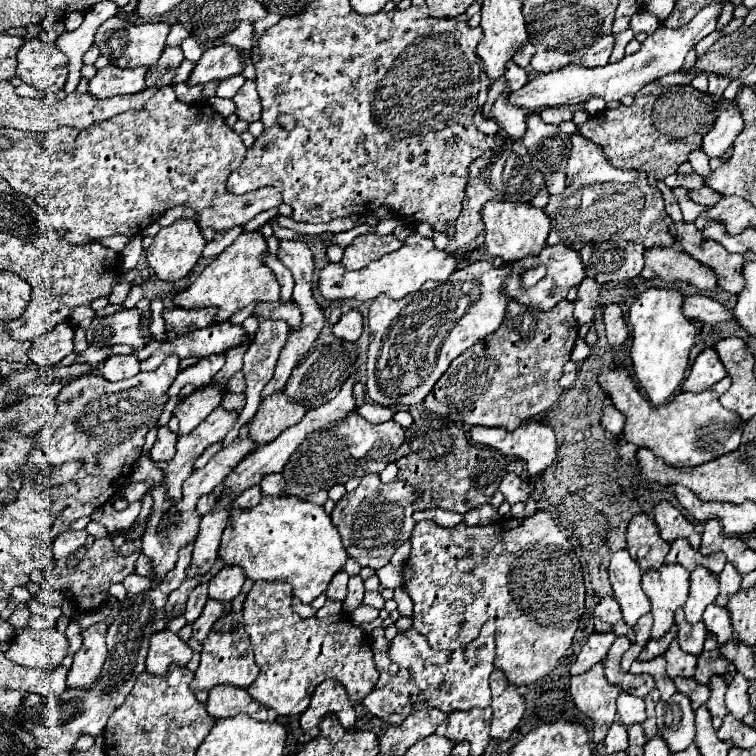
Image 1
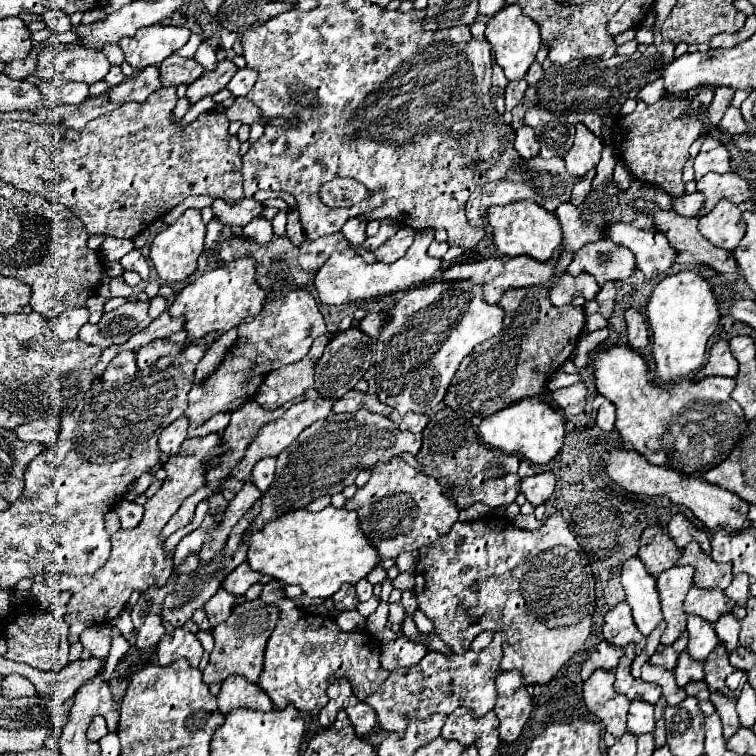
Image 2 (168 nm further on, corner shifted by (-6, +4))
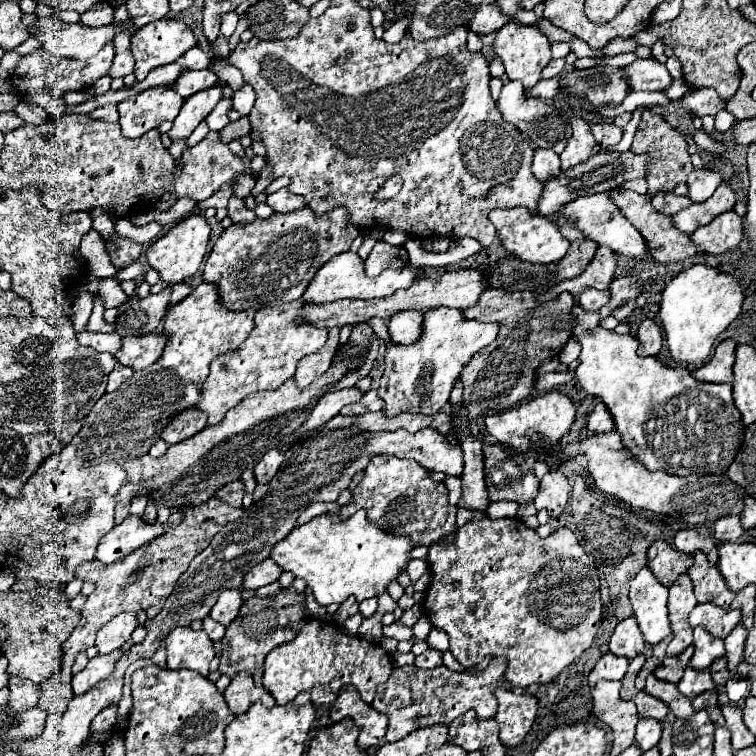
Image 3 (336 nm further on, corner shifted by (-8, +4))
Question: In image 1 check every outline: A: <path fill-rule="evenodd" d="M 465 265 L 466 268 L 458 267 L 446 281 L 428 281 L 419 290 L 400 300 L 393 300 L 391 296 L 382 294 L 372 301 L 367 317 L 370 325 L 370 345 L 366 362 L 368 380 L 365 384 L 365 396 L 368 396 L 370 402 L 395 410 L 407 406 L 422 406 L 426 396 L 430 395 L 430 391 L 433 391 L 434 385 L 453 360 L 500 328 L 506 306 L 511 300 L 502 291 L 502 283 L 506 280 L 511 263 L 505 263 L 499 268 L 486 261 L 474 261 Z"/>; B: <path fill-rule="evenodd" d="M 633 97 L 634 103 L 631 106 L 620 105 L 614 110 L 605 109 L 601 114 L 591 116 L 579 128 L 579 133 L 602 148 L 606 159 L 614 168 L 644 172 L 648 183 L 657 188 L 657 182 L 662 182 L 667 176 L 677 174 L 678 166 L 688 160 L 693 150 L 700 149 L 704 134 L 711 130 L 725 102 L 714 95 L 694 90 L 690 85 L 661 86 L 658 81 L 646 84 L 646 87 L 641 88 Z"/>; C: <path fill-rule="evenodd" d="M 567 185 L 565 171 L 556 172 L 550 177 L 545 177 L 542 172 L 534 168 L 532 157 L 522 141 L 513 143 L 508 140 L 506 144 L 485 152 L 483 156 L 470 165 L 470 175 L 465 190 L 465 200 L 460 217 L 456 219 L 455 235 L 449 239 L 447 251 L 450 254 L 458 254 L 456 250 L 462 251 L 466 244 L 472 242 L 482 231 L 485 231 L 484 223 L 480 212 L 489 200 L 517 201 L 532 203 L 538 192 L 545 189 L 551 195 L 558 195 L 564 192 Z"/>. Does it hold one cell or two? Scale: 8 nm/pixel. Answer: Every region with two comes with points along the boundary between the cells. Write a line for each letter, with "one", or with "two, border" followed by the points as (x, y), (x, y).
A: one
B: one
C: one

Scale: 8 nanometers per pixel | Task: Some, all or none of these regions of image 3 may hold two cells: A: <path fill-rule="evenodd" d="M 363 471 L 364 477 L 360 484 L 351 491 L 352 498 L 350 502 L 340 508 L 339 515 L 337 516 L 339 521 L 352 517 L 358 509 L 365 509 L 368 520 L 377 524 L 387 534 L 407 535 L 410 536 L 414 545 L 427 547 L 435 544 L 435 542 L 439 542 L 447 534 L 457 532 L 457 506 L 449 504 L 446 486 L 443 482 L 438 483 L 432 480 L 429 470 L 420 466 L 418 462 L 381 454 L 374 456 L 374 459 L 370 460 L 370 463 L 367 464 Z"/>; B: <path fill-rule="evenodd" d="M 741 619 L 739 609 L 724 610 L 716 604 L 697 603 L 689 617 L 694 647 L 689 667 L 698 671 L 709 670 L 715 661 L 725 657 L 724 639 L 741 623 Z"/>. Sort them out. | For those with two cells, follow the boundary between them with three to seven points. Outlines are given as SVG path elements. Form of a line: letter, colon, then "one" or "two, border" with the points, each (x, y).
A: one
B: two, border (693, 628), (700, 625), (713, 635), (723, 639)

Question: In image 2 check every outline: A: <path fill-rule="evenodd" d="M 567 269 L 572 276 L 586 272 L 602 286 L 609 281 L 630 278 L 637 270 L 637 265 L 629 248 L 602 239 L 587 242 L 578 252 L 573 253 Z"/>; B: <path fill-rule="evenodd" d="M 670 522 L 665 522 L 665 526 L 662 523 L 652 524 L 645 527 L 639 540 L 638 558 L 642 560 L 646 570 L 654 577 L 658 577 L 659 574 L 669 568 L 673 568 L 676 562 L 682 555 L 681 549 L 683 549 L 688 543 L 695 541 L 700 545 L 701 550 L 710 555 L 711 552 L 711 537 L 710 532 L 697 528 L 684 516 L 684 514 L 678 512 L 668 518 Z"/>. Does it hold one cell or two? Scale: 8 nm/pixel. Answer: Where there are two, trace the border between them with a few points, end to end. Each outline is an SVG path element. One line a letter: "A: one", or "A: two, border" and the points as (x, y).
A: one
B: two, border (665, 525), (670, 539), (681, 548)

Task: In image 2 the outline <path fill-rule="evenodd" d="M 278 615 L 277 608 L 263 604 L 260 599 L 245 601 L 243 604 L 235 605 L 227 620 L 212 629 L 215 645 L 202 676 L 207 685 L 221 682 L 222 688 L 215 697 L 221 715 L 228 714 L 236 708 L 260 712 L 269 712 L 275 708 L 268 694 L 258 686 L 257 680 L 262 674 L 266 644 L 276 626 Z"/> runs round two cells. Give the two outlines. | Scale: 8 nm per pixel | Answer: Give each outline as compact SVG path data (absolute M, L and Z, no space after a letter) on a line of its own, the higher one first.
M260 599L235 605L227 620L211 631L215 645L210 653L208 666L202 672L204 683L222 683L231 675L244 676L244 679L257 683L262 674L266 644L276 626L278 615L277 608L263 604Z
M231 675L221 683L216 701L221 715L228 714L236 708L247 708L260 712L269 712L274 707L270 697L258 683L244 679L244 676Z

